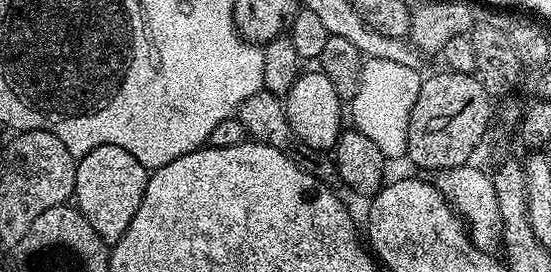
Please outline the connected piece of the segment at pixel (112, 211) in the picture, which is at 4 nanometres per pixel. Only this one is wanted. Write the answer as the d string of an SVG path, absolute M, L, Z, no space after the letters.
M97 146L89 154L78 157L73 200L102 240L114 242L125 234L129 222L133 222L133 214L137 214L137 206L141 206L141 198L145 198L148 175L149 170L121 146Z

